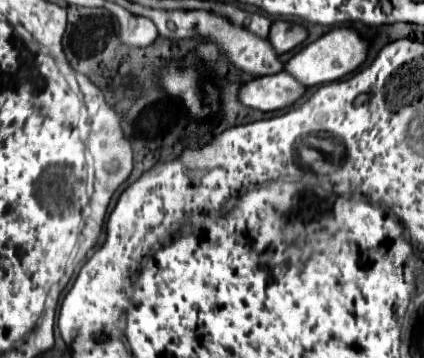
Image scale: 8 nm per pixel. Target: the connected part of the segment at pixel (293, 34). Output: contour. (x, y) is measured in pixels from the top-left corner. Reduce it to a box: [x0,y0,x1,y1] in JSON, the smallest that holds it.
[268,21,306,55]

